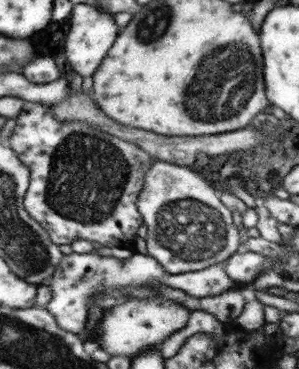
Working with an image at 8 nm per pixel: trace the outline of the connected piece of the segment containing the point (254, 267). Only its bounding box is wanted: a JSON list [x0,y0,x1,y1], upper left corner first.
[224,250,266,283]

